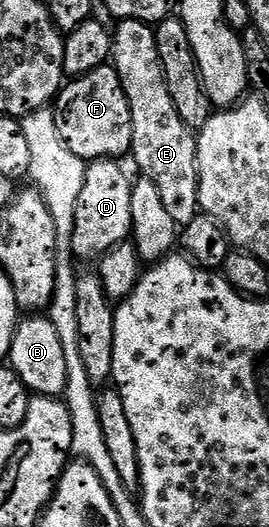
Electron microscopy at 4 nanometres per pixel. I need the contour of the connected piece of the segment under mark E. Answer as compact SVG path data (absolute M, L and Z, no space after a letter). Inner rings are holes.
M120 21L115 26L112 34L112 56L110 63L118 71L118 79L122 79L122 87L126 91L126 99L130 103L130 115L132 116L132 151L130 154L131 160L136 160L136 165L141 170L143 176L152 180L154 187L158 187L158 192L162 194L162 204L165 205L167 213L173 217L174 223L178 227L186 226L190 223L190 219L194 219L197 213L200 212L200 204L198 203L198 159L196 158L196 139L197 134L186 123L182 123L182 115L178 115L178 107L174 107L174 99L170 99L170 91L166 87L166 79L162 71L162 59L158 55L158 43L156 42L155 28L147 21Z

